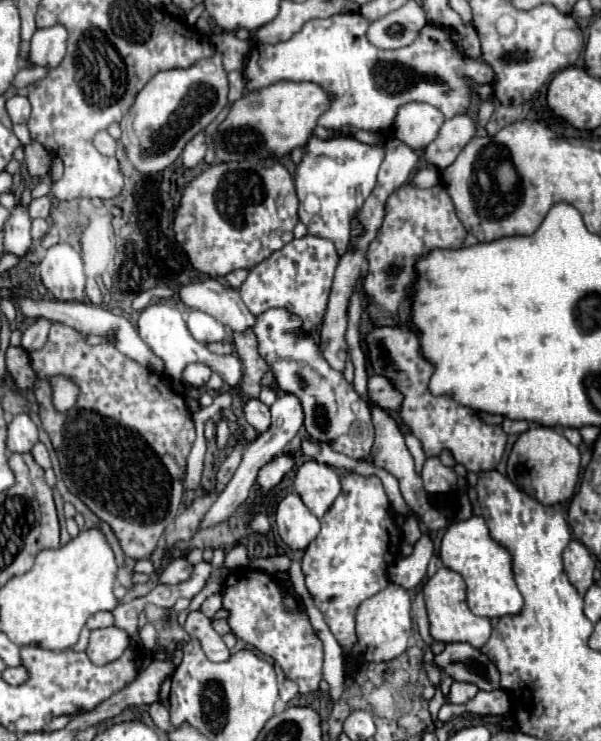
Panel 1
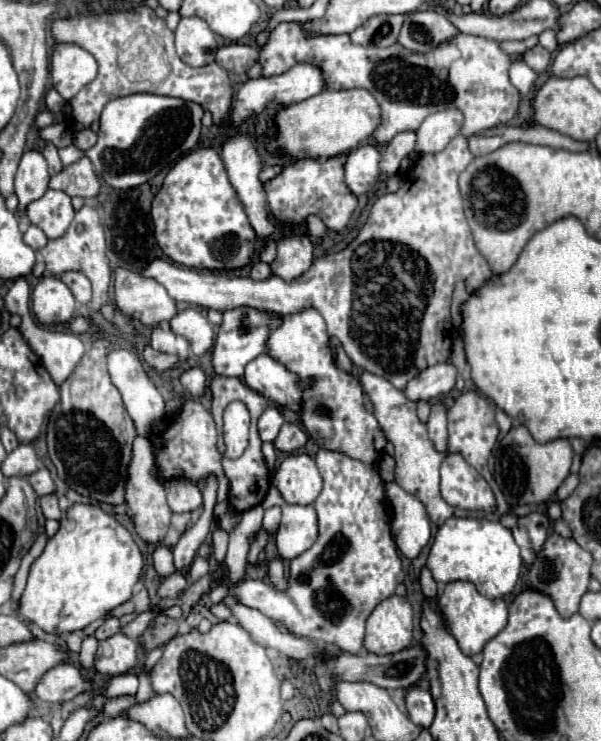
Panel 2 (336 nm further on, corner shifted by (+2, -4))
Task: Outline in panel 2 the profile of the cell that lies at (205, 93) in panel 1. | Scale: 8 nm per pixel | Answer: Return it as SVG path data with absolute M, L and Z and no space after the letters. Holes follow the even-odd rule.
M136 93L110 99L100 117L98 141L84 151L98 177L114 189L130 189L150 181L160 169L190 153L200 139L202 107L174 97Z

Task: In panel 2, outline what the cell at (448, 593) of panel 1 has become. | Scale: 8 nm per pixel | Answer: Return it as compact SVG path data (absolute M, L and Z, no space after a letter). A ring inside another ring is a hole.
M454 581L444 587L444 593L438 597L438 609L444 617L448 631L456 637L460 651L464 655L476 655L484 645L500 633L508 623L508 605L504 599L488 599L476 591L470 581Z

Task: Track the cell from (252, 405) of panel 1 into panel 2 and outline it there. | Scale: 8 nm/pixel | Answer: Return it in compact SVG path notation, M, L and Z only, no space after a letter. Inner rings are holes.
M284 423L282 429L280 429L280 435L276 437L274 441L274 447L284 451L284 453L290 453L290 451L296 451L300 447L304 447L308 443L308 433L302 425L294 425L294 423Z

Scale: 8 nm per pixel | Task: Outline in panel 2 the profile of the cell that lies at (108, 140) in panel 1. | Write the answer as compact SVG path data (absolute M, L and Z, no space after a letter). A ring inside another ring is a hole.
M82 129L82 131L76 131L74 133L74 145L82 151L90 149L92 145L96 143L96 133L92 129Z

